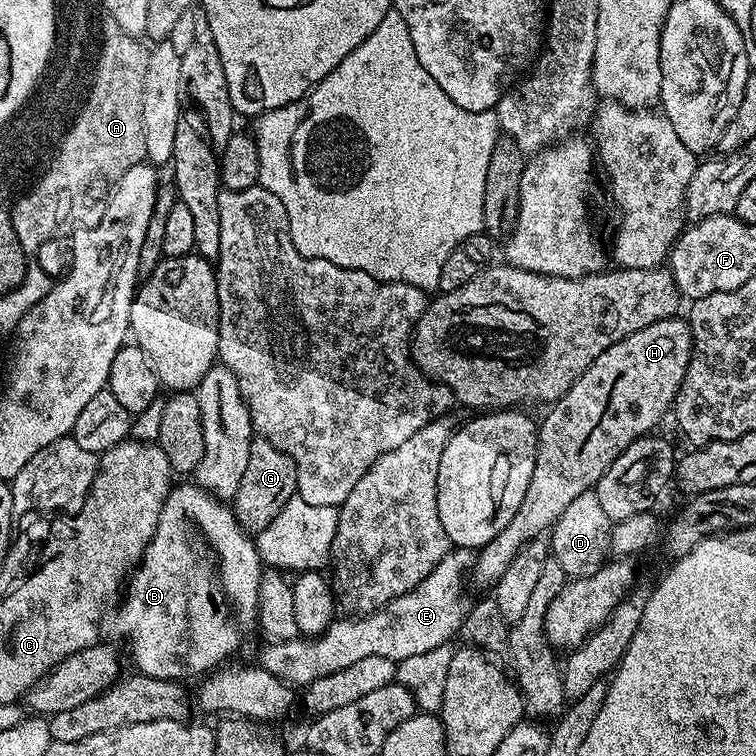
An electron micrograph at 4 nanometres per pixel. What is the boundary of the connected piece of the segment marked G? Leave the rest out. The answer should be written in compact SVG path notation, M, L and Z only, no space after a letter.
M256 436L250 442L250 458L242 473L242 486L238 486L238 494L230 504L241 528L249 534L266 530L266 526L274 522L278 510L282 510L282 506L286 506L286 502L290 502L290 498L297 495L297 482L298 474L290 454L278 450L276 446L266 442L266 438Z

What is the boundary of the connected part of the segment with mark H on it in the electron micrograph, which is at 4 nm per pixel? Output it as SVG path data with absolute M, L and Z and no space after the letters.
M673 318L654 322L643 330L634 330L622 342L614 342L610 350L598 354L588 369L576 379L574 386L566 390L561 400L555 401L552 408L538 424L536 438L536 461L534 474L530 474L530 486L526 486L526 498L522 498L522 506L514 518L491 542L475 553L470 569L470 580L480 588L491 589L506 574L506 566L514 562L518 550L524 544L543 537L562 518L562 510L578 498L578 494L590 492L610 470L613 462L623 454L626 446L630 446L639 436L649 435L652 428L664 415L669 415L675 405L676 395L680 389L682 378L686 378L686 366L692 353L692 331L687 319Z

